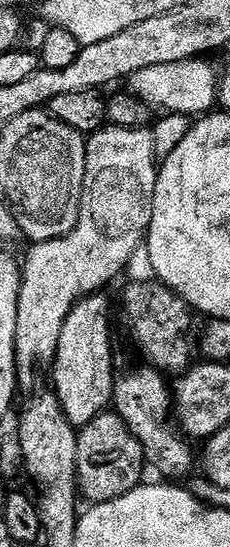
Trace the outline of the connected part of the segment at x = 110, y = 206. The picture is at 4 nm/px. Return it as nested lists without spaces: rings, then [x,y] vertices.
[[[107,124],[86,138],[86,171],[76,228],[63,238],[33,243],[26,254],[26,262],[24,258],[21,263],[20,316],[16,316],[19,383],[33,380],[34,374],[30,370],[37,366],[49,367],[53,363],[60,332],[64,332],[64,320],[68,320],[74,305],[89,294],[99,293],[117,274],[121,275],[132,255],[145,243],[152,224],[159,169],[160,160],[154,155],[154,136],[149,129]]]

